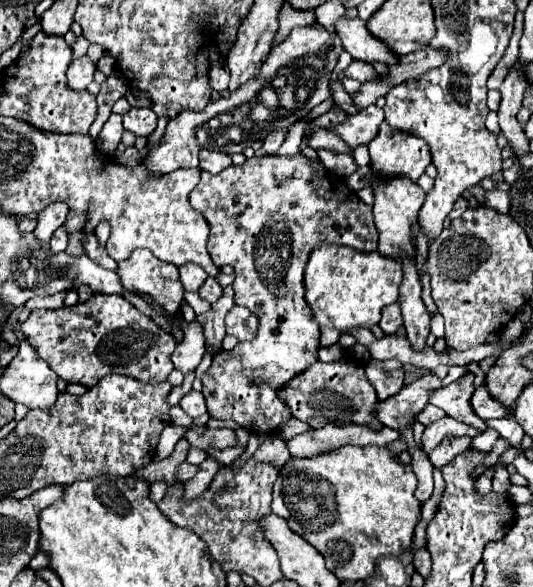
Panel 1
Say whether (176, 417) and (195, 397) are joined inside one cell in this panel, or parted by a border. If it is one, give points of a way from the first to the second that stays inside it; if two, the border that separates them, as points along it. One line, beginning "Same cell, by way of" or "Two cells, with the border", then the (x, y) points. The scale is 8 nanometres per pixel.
Two cells, with the border (178, 404), (189, 416), (191, 416), (191, 418), (194, 419)

